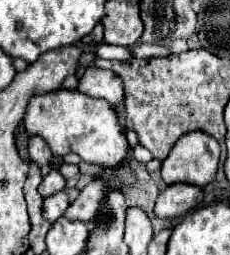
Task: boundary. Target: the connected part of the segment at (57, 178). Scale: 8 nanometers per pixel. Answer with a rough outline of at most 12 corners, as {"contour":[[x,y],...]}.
{"contour":[[50,171],[40,183],[40,195],[50,197],[64,191],[66,179]]}

